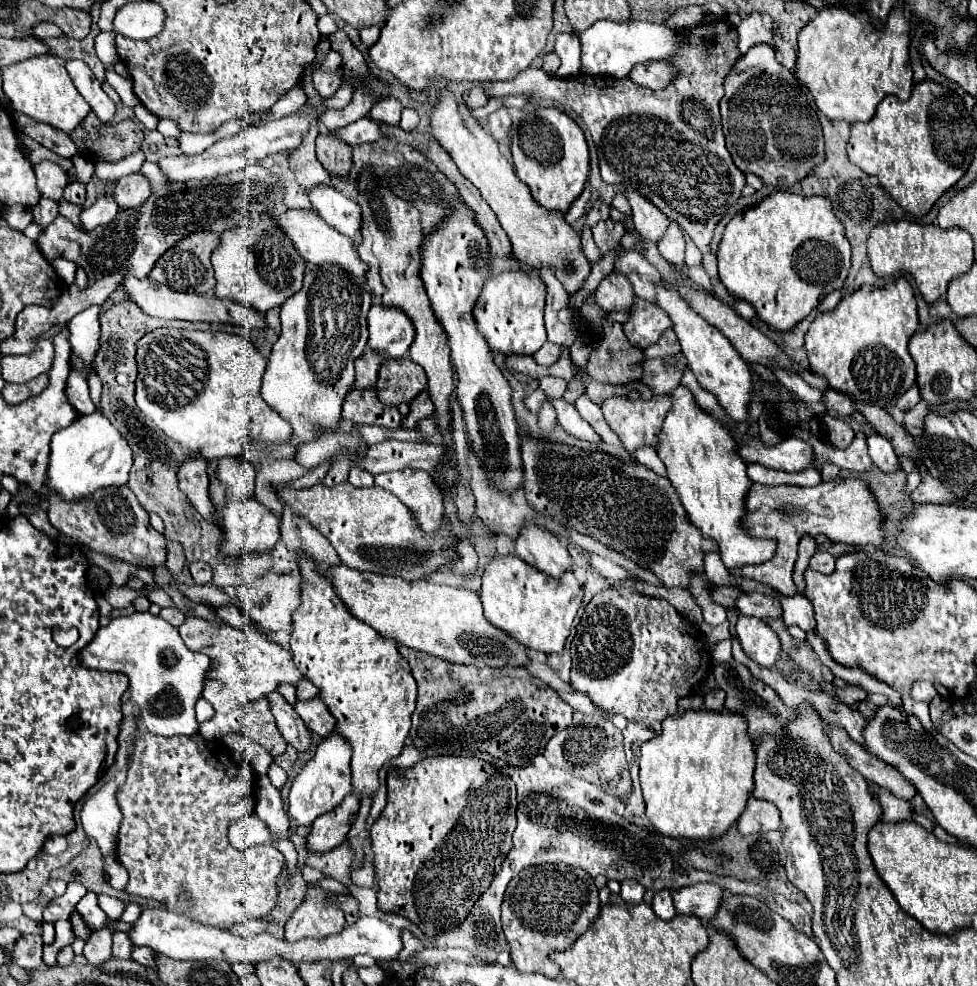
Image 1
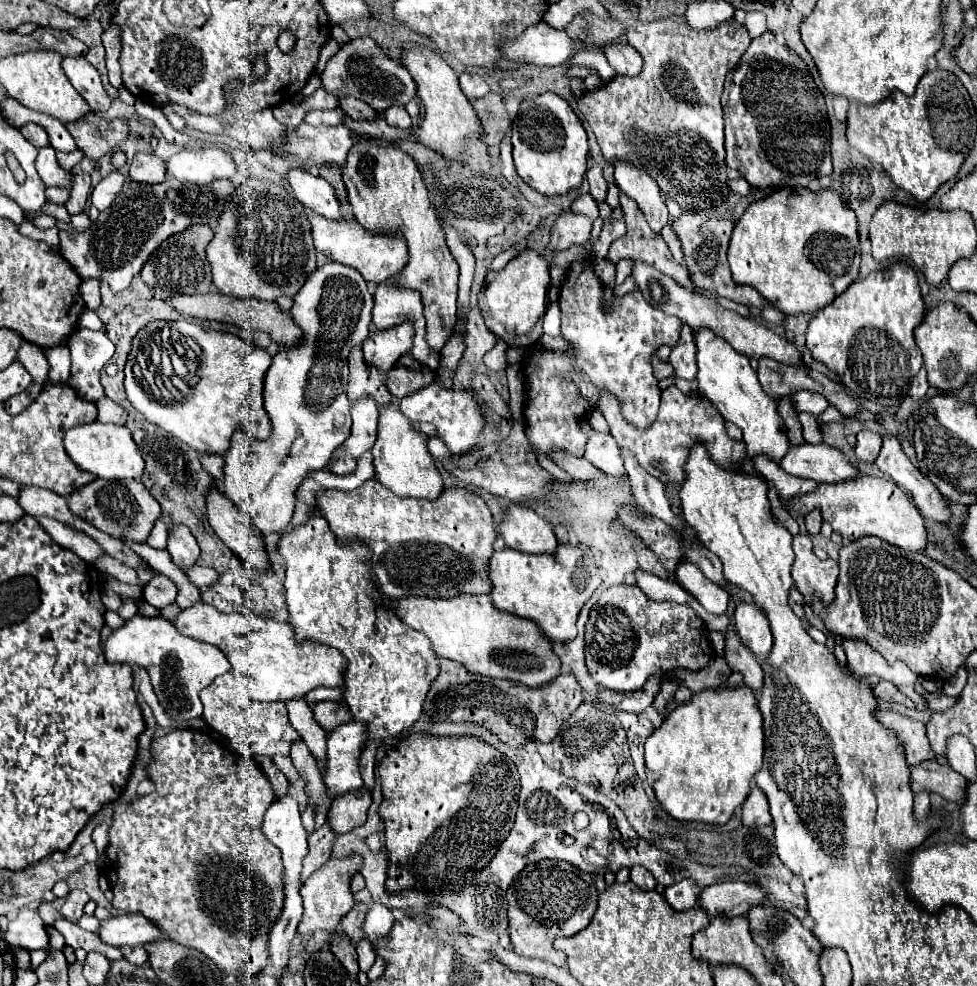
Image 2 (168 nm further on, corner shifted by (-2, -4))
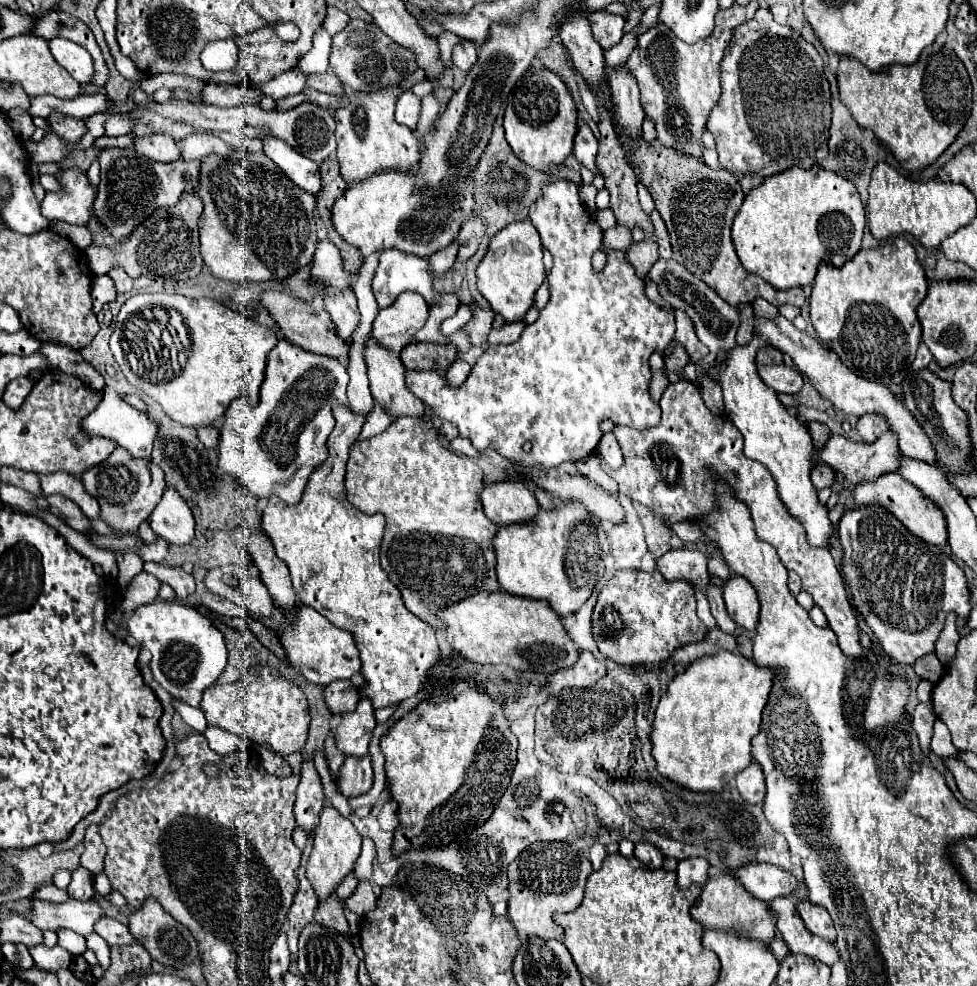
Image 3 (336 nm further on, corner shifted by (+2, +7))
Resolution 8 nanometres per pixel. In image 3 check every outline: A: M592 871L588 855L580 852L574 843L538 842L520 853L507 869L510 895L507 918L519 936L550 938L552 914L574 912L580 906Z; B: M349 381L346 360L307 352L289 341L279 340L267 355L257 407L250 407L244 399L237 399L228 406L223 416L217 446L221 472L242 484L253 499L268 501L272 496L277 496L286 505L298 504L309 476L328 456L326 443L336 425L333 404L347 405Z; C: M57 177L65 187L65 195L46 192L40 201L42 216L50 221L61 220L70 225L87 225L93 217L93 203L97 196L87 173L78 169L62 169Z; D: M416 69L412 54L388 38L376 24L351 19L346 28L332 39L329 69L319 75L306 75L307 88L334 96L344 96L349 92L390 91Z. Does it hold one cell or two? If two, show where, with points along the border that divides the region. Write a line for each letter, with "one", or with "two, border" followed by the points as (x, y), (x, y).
A: one
B: one
C: one
D: two, border (330, 68), (341, 81), (346, 93)

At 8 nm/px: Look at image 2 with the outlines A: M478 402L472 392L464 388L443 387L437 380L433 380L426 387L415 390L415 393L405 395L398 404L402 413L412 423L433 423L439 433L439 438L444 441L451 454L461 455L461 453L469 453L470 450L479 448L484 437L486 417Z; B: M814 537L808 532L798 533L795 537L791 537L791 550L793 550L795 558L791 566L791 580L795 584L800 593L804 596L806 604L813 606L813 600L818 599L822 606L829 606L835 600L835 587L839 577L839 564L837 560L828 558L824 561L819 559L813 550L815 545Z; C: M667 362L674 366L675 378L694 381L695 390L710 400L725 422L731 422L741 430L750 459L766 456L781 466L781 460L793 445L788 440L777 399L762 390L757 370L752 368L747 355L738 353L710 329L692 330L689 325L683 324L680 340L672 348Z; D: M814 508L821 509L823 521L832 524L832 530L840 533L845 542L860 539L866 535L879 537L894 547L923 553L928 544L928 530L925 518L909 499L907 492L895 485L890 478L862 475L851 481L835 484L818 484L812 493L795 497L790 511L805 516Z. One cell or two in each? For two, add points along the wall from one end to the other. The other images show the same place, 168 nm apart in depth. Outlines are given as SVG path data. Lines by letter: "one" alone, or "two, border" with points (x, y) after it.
A: one
B: one
C: two, border (695, 330), (694, 342), (697, 371), (694, 380)
D: one

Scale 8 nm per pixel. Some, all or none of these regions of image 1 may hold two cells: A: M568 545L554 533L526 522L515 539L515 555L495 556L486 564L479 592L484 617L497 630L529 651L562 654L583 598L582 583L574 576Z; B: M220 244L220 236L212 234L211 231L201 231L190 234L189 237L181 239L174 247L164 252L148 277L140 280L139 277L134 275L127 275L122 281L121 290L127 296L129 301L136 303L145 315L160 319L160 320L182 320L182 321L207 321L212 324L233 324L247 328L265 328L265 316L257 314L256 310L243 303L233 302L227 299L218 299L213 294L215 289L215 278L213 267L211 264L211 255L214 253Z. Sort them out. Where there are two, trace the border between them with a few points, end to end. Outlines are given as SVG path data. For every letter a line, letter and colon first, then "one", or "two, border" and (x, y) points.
A: two, border (515, 555), (550, 577), (558, 578), (564, 572), (571, 571)
B: two, border (148, 277), (180, 292), (193, 292), (205, 295), (212, 293)

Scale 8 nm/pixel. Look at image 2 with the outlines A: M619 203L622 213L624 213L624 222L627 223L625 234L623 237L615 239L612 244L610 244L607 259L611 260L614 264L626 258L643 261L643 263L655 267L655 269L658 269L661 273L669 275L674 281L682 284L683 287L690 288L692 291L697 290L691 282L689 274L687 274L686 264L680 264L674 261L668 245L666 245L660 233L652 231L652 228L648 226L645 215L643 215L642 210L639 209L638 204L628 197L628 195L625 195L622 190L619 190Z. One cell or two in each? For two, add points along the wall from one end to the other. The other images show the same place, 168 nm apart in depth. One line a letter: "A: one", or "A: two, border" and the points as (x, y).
A: one

